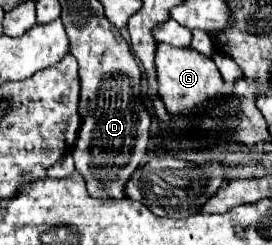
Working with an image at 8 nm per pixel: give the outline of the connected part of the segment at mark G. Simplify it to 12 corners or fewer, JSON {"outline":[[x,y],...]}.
{"outline":[[156,43],[158,97],[168,113],[216,97],[224,81],[192,47]]}

